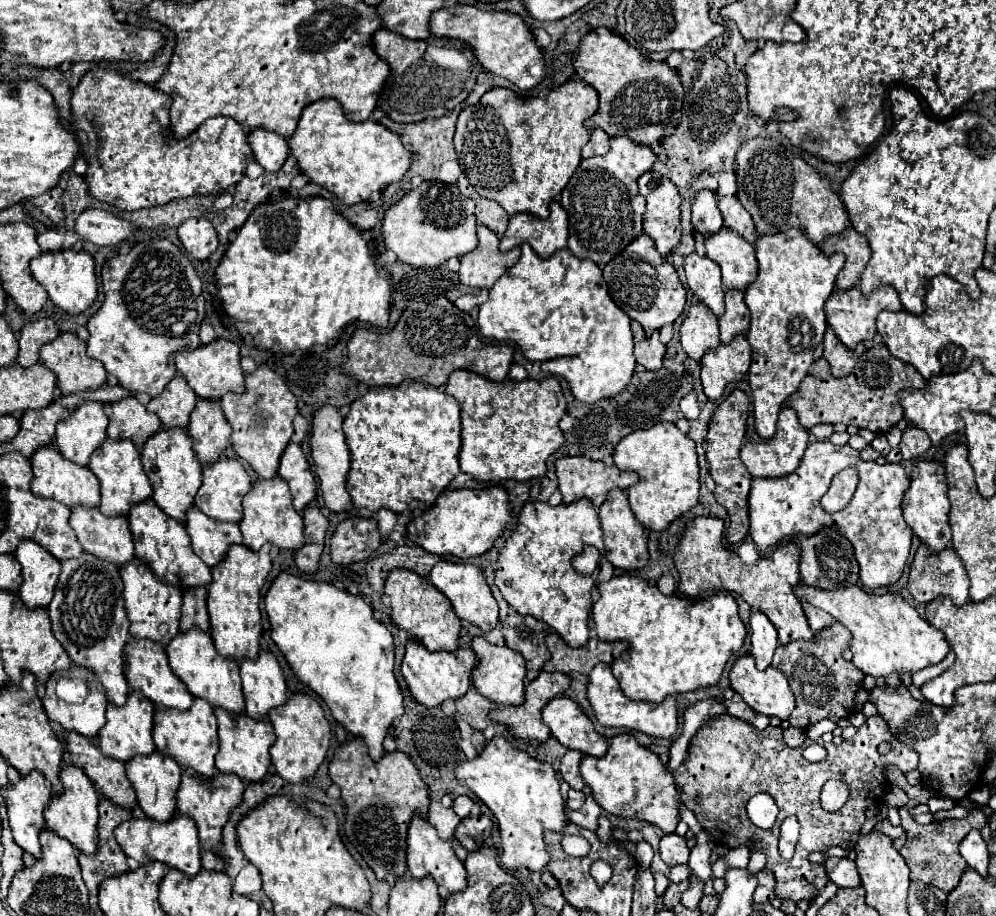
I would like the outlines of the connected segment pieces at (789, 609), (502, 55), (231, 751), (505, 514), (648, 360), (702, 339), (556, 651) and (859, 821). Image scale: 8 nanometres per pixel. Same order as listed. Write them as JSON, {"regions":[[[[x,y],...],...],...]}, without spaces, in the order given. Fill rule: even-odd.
{"regions":[[[[700,516],[694,520],[694,528],[688,528],[674,554],[674,564],[680,574],[680,592],[688,596],[700,596],[704,592],[734,592],[742,596],[752,610],[764,612],[778,630],[778,642],[788,644],[794,640],[814,640],[800,600],[794,588],[800,582],[798,564],[800,548],[796,542],[778,546],[768,558],[760,558],[754,564],[744,564],[738,554],[728,550],[722,540],[722,520],[712,516]]],[[[456,4],[456,6],[444,6],[436,14],[432,14],[430,26],[434,36],[460,38],[468,42],[476,58],[484,66],[484,70],[508,78],[522,90],[530,90],[546,78],[542,48],[536,44],[532,28],[522,20],[520,14],[484,10],[472,4]]],[[[220,706],[214,708],[218,718],[218,736],[220,736],[220,752],[216,754],[216,768],[224,774],[236,774],[248,782],[258,782],[266,776],[270,768],[268,748],[274,742],[274,728],[268,718],[254,720],[246,712],[232,714]]],[[[502,486],[482,490],[444,490],[434,506],[408,524],[408,538],[416,540],[432,554],[454,554],[458,558],[472,558],[488,552],[512,522],[508,492]]],[[[632,322],[634,332],[634,356],[636,362],[642,364],[646,370],[660,370],[666,346],[660,342],[658,334],[652,334],[650,338],[644,336],[644,328],[638,322]]],[[[692,304],[692,308],[688,310],[680,326],[680,344],[686,354],[696,362],[700,362],[708,350],[718,348],[722,344],[718,320],[704,304]]],[[[556,632],[546,636],[546,646],[552,658],[544,664],[544,670],[564,674],[590,674],[596,664],[612,664],[622,652],[628,650],[626,642],[602,642],[598,638],[590,638],[582,648],[570,648]]],[[[722,714],[712,722],[704,724],[700,732],[690,742],[688,758],[676,770],[674,780],[680,788],[680,800],[686,808],[690,808],[702,828],[714,838],[718,846],[738,848],[748,846],[750,850],[762,850],[766,854],[766,868],[776,878],[776,896],[786,900],[814,900],[816,894],[828,884],[824,864],[812,864],[808,856],[818,850],[828,850],[832,846],[848,848],[850,836],[856,834],[866,822],[866,810],[878,806],[888,788],[886,768],[896,766],[902,774],[908,774],[918,766],[918,754],[908,744],[900,742],[888,722],[882,716],[872,716],[858,728],[854,738],[842,740],[836,744],[824,744],[828,750],[826,760],[818,764],[810,764],[802,758],[802,750],[810,746],[812,740],[798,748],[786,746],[782,738],[780,726],[768,726],[766,730],[756,730],[752,724],[732,718],[730,714]],[[890,742],[892,752],[886,756],[878,754],[878,744]],[[838,778],[850,786],[850,798],[846,806],[838,812],[826,812],[820,804],[820,790],[826,780]],[[758,794],[770,794],[778,808],[778,822],[770,830],[762,830],[748,822],[746,802]],[[786,816],[796,816],[804,820],[804,830],[800,832],[800,840],[796,844],[796,852],[790,860],[782,860],[778,852],[778,826]]]]}

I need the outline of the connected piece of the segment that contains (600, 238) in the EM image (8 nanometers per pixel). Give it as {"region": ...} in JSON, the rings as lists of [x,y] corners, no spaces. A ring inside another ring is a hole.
{"region":[[[612,138],[610,152],[582,160],[570,182],[560,192],[560,204],[568,212],[568,250],[578,258],[608,264],[624,246],[642,234],[646,202],[638,192],[638,178],[652,170],[656,154],[648,146],[634,146],[630,138]]]}

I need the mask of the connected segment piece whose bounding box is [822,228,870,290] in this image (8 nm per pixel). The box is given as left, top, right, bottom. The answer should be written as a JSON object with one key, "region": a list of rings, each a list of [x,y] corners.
{"region":[[[846,228],[842,234],[824,240],[822,252],[828,256],[834,252],[842,252],[846,256],[844,272],[840,272],[840,278],[836,282],[838,290],[854,288],[864,272],[864,266],[870,262],[870,246],[866,238],[854,228]]]}

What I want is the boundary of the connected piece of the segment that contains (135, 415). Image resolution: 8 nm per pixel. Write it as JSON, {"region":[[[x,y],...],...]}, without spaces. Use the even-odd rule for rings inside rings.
{"region":[[[126,396],[118,402],[110,404],[110,424],[108,424],[108,436],[112,440],[130,438],[136,442],[138,448],[146,442],[148,436],[152,436],[162,426],[160,418],[146,410],[144,404],[136,396]]]}

